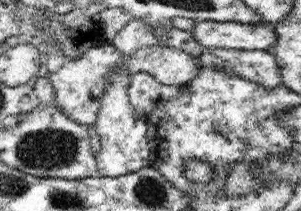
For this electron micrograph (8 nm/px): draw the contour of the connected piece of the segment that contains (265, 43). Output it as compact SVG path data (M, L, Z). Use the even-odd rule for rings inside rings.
M199 21L193 27L193 36L200 45L216 49L269 50L277 41L274 25L266 21L256 25L239 21Z

